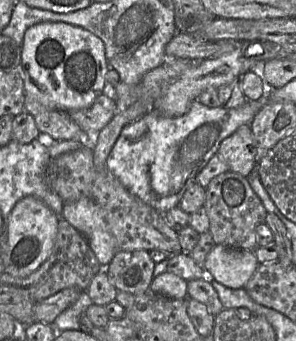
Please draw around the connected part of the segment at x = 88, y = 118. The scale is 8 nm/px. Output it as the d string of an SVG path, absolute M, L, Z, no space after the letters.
M101 94L88 108L71 110L66 113L83 131L96 136L111 121L116 112L116 101Z

